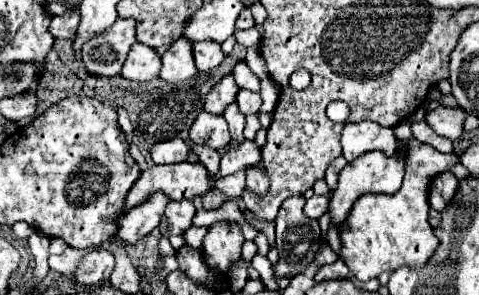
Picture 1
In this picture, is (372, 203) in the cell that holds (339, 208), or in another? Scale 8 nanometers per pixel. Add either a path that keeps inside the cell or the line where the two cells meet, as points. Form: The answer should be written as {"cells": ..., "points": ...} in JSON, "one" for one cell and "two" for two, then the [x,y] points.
{"cells":"two","points":[[339,226],[348,217],[352,206],[354,206],[360,196],[367,193],[393,194],[400,190],[406,169],[407,149]]}

